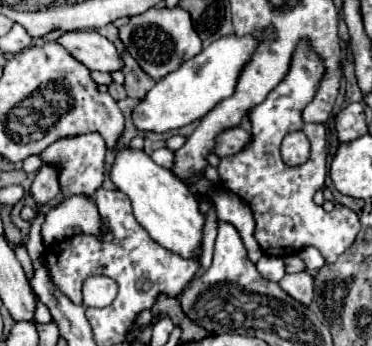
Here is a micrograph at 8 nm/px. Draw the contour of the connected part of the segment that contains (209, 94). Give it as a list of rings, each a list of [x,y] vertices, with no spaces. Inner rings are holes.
[[[227,38],[215,40],[195,58],[183,62],[175,72],[161,78],[139,104],[133,108],[133,124],[143,132],[169,132],[203,118],[217,102],[229,98],[235,90],[239,70],[247,64],[255,50],[255,38]]]

